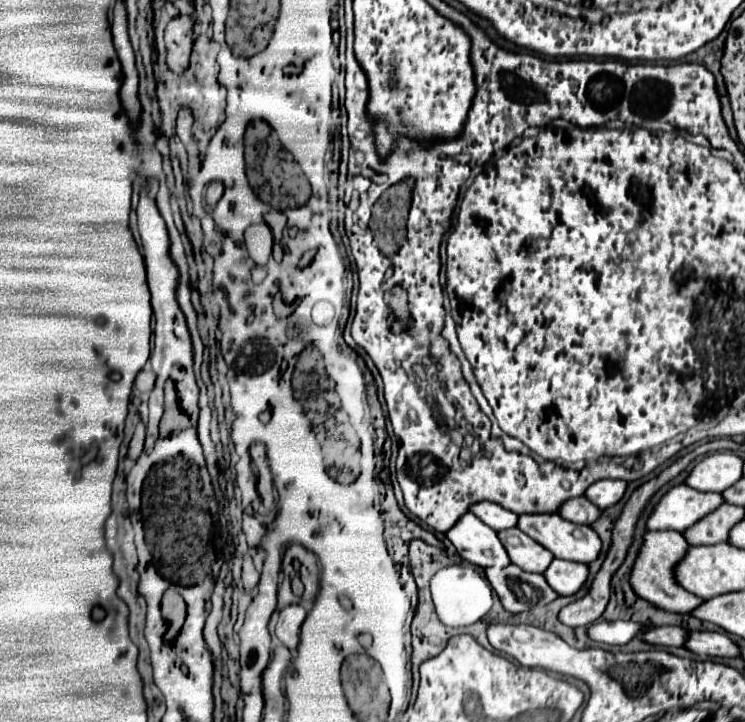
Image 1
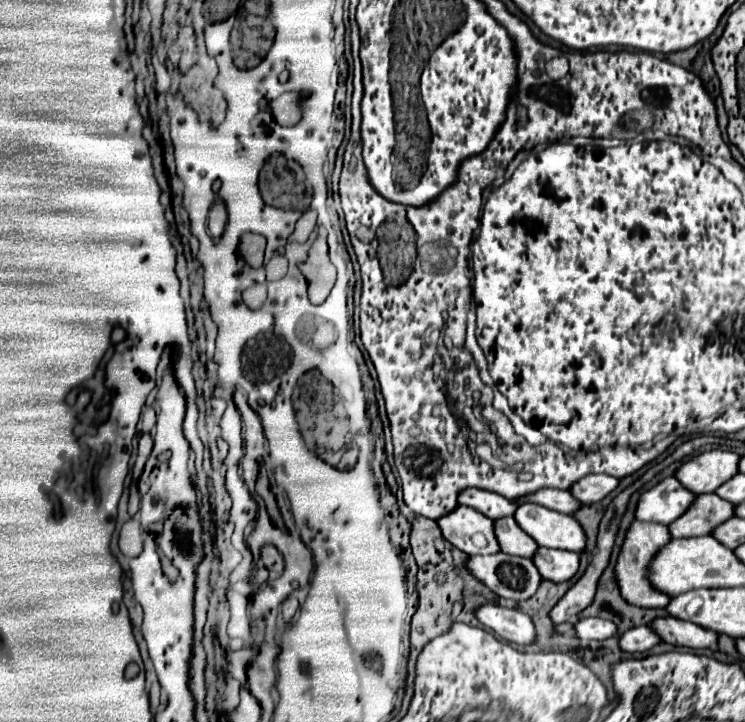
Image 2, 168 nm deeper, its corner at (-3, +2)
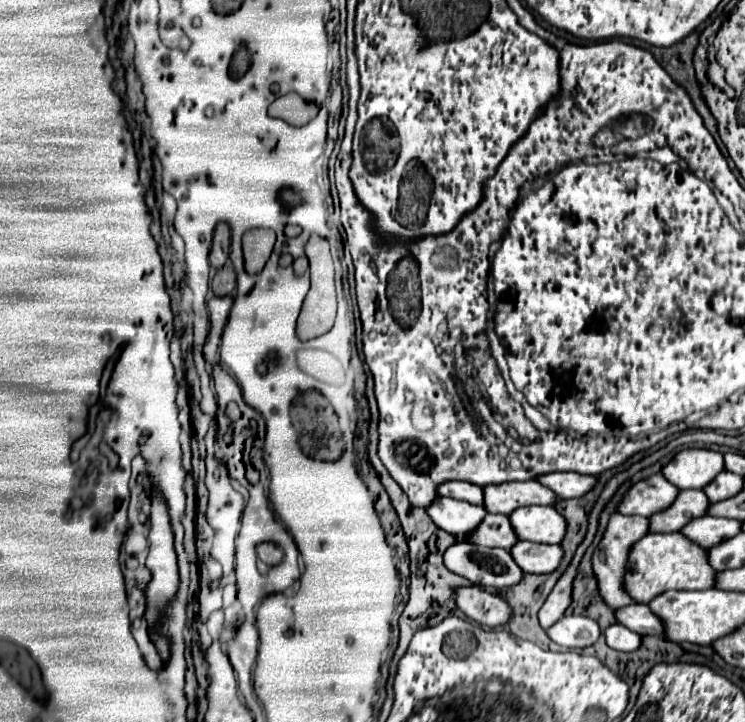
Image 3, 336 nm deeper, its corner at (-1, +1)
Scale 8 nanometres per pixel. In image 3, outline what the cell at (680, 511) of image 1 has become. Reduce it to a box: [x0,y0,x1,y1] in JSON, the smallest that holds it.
[618,473,678,517]

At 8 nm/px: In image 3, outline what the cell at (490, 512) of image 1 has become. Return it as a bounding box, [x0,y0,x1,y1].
[436,481,484,505]

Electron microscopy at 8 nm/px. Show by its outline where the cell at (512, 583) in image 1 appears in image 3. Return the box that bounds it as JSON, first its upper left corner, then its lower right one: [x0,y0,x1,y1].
[444,543,524,589]

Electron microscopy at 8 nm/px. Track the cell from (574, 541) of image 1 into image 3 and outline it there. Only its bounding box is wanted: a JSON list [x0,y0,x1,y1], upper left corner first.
[508,505,566,543]

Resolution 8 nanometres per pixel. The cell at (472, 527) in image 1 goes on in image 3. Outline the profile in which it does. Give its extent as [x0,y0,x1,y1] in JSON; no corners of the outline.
[426,495,486,539]

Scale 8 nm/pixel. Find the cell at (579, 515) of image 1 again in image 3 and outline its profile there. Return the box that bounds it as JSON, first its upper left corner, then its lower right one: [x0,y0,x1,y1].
[484,481,556,515]

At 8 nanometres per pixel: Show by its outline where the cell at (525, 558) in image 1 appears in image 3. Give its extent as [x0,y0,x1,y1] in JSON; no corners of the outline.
[462,513,514,549]

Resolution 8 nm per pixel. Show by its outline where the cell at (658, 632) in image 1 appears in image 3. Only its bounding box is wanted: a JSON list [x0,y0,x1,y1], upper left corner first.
[604,623,642,653]

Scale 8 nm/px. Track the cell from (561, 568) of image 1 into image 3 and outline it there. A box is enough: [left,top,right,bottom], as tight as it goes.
[510,541,562,573]

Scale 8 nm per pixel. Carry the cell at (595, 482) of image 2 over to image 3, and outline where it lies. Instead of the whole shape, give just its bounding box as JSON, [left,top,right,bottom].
[536,473,596,499]

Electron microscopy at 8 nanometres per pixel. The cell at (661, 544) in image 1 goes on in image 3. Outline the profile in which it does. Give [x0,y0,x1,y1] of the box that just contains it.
[592,513,648,609]

